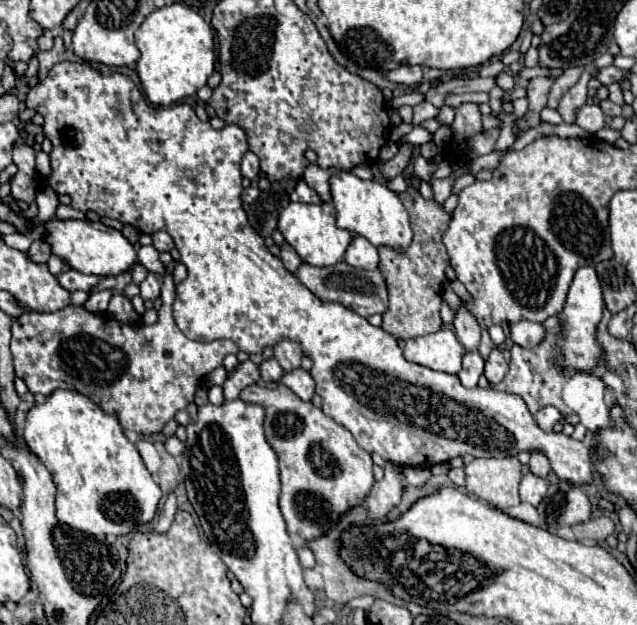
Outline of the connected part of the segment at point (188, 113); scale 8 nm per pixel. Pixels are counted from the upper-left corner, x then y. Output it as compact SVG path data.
M62 61L56 63L50 73L46 75L46 79L42 79L36 87L30 89L28 97L26 97L26 107L34 109L36 113L40 113L44 117L44 135L52 141L52 153L50 153L50 163L52 163L52 177L48 179L50 187L60 193L60 195L70 195L72 199L72 207L80 209L80 211L94 211L100 217L112 217L118 219L122 223L128 223L132 227L136 227L142 233L152 233L152 231L166 231L168 235L172 235L176 249L180 251L180 261L186 265L188 269L188 277L176 285L178 297L174 301L174 319L176 325L180 327L180 331L194 341L214 341L214 339L230 339L234 343L238 343L238 347L246 353L262 353L264 347L274 347L276 343L280 343L282 339L290 339L296 341L304 355L310 357L314 361L314 367L310 371L312 379L316 381L316 393L322 397L322 411L332 417L336 423L344 425L356 439L356 443L366 451L366 453L378 453L384 461L392 461L400 467L406 465L420 465L420 467L430 467L430 465L438 465L438 463L448 463L454 457L462 457L462 455L472 455L472 457L516 457L522 451L540 451L548 457L552 471L570 483L590 483L592 481L592 455L590 455L590 445L576 441L564 433L544 433L532 413L528 413L528 407L524 403L522 397L512 395L512 393L500 393L494 391L492 387L464 387L458 379L458 375L450 375L450 373L440 373L416 363L410 363L404 359L402 349L398 347L396 339L386 333L380 327L374 327L368 323L368 319L360 317L358 313L342 307L340 303L322 303L316 295L312 295L306 287L302 287L302 283L298 283L298 279L286 271L282 267L282 261L278 257L274 257L268 247L264 245L264 239L256 233L256 229L248 223L248 217L242 209L242 173L240 173L240 161L242 155L248 151L248 143L246 143L246 133L238 127L238 125L226 125L224 129L216 131L208 121L200 121L196 117L196 111L186 105L170 105L170 107L156 107L156 115L142 115L138 117L134 113L134 105L130 99L130 93L134 89L134 83L128 75L122 75L118 71L110 71L110 73L100 73L96 71L92 65L88 63L72 63L72 61Z

